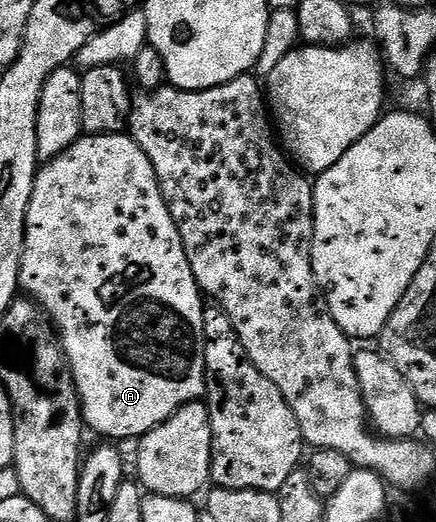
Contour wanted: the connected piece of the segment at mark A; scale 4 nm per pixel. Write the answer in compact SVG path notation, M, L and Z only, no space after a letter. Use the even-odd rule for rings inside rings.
M128 133L85 135L71 144L62 155L48 160L38 170L31 205L27 209L20 290L45 310L49 320L56 327L61 340L61 348L65 350L65 356L77 386L77 397L81 400L81 418L85 420L86 428L90 432L94 431L95 434L102 435L102 440L140 440L141 436L171 418L183 405L196 403L206 394L205 358L203 357L205 348L203 313L206 304L201 303L203 292L191 273L191 265L187 261L187 253L183 249L179 229L161 195L155 169L147 153L139 149L132 135Z

